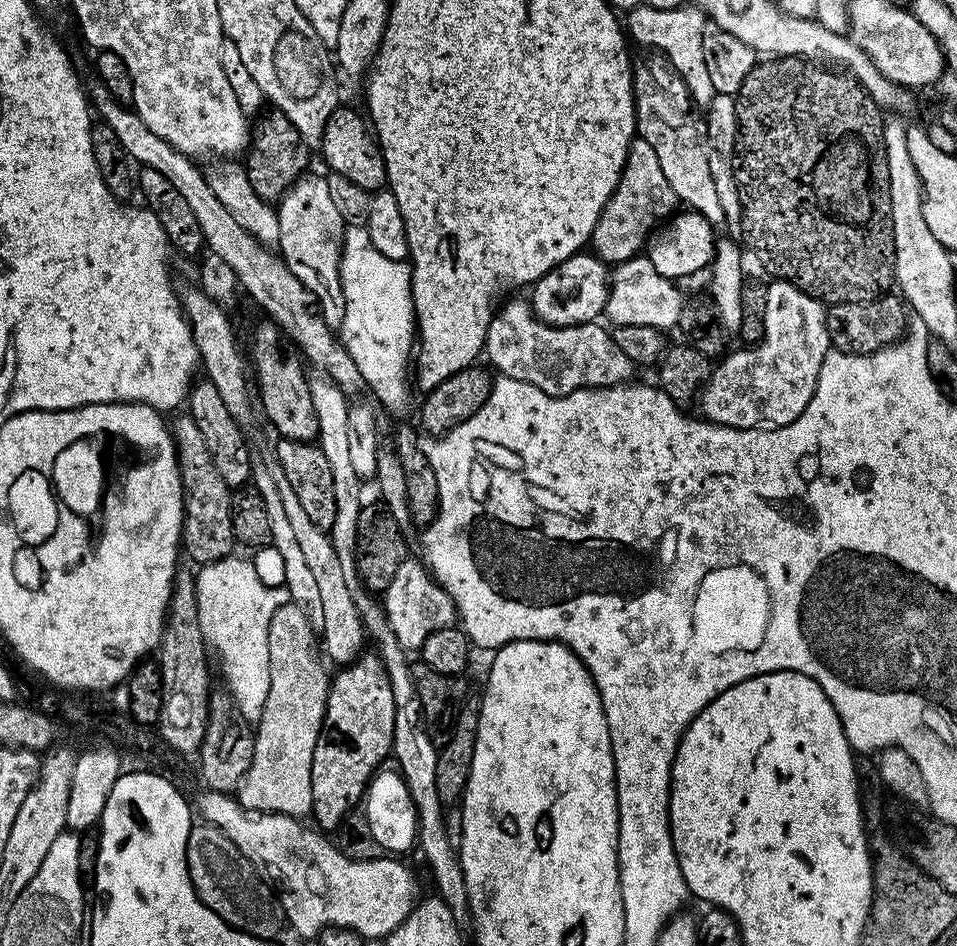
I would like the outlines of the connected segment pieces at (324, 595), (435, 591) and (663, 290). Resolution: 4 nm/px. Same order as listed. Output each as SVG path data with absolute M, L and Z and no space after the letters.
M276 476L276 485L278 494L282 494L282 508L286 510L286 518L294 529L294 538L298 538L300 549L306 557L309 569L314 574L320 592L322 622L318 625L318 636L322 641L323 655L329 661L332 659L336 666L350 664L365 651L366 633L362 618L358 614L358 606L354 606L350 586L346 586L346 577L342 575L342 565L338 563L338 554L334 554L331 535L325 529L314 526L314 522L310 522L306 510L302 510L302 505L298 503L290 482L286 482L284 476Z
M409 558L400 563L390 586L382 594L384 613L394 630L394 638L409 654L419 653L422 642L434 634L434 630L451 628L457 623L456 602L431 571L419 559Z
M637 254L623 264L615 265L610 276L610 291L604 312L612 319L613 325L675 329L680 311L686 305L686 300L680 297L680 292L676 288L679 287L673 281L662 278L662 274L654 270L654 265L648 261L647 255Z

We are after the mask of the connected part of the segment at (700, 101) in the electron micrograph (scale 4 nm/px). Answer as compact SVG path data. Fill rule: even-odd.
M691 6L683 8L633 8L627 13L627 16L627 35L633 41L636 39L644 48L657 48L672 63L673 70L680 75L680 80L688 87L688 92L692 95L693 102L700 107L700 110L707 110L710 102L718 93L714 90L714 82L710 82L710 70L706 70L706 54L702 54L702 34L706 23L704 11Z

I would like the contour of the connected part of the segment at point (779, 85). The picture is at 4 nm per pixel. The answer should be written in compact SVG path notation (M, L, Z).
M799 56L761 59L752 67L750 74L746 74L740 91L735 97L738 130L734 167L740 199L739 227L744 228L744 236L748 239L753 254L764 263L765 270L773 272L771 275L777 280L785 280L798 286L798 290L810 294L810 298L819 300L825 306L842 302L870 302L878 299L879 296L891 293L896 284L896 251L890 208L890 170L884 145L886 116L881 105L876 103L876 99L862 87L855 76L833 70L828 66L821 66L819 63Z

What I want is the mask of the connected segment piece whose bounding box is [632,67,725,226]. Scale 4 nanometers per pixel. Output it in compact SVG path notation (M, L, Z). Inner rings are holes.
M637 67L632 74L632 85L639 139L650 142L654 154L658 154L662 174L666 174L666 182L670 182L670 190L674 190L677 201L691 211L702 214L713 226L723 225L725 218L722 214L722 201L718 199L714 177L710 175L707 123L703 119L695 120L694 117L687 116L660 89L660 84L650 69Z

